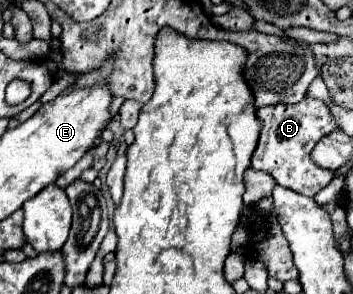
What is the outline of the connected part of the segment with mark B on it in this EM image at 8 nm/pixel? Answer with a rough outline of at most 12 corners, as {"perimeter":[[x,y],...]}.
{"perimeter":[[305,96],[257,110],[251,160],[279,186],[311,198],[333,172],[309,152],[337,130],[329,108]]}

